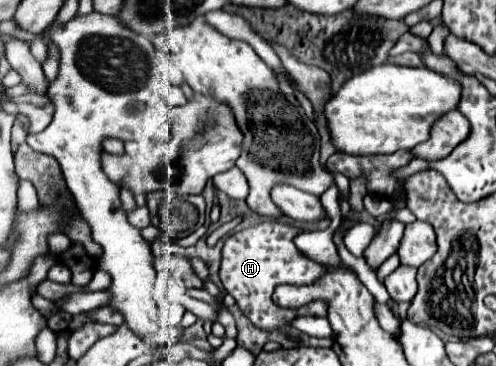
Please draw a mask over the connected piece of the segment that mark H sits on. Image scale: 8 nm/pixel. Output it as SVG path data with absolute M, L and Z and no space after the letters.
M260 222L252 228L234 232L222 246L220 280L228 294L234 296L240 312L260 330L272 332L288 328L300 316L326 316L326 304L320 300L296 310L284 310L272 302L272 292L278 284L312 284L322 274L322 268L314 260L304 258L294 246L292 238L296 234L298 230L286 224Z

